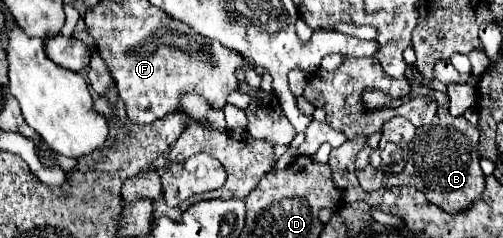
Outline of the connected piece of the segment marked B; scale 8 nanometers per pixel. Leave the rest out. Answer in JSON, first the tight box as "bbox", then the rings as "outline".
{"bbox":[402,106,484,214],"outline":[[[438,106],[432,124],[416,130],[406,170],[402,174],[414,176],[412,182],[418,190],[422,190],[426,196],[434,196],[434,204],[448,214],[456,214],[470,206],[470,202],[484,190],[484,176],[478,162],[478,138],[478,130],[472,128],[464,116],[456,118],[448,112],[448,106]]]}

